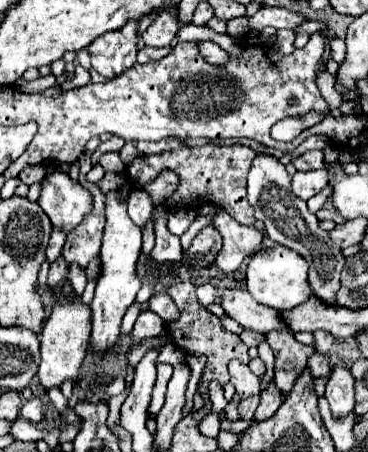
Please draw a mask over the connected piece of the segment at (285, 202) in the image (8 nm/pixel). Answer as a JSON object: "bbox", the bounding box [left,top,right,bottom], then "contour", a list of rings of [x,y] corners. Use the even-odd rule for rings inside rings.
{"bbox":[248,155,344,305],"contour":[[[258,155],[248,173],[248,201],[256,211],[256,219],[264,221],[266,237],[278,245],[298,251],[308,261],[308,281],[312,295],[326,305],[336,305],[336,293],[340,289],[340,271],[344,267],[342,249],[332,247],[328,231],[320,229],[318,217],[306,207],[306,201],[294,197],[290,189],[290,175],[276,157]]]}

